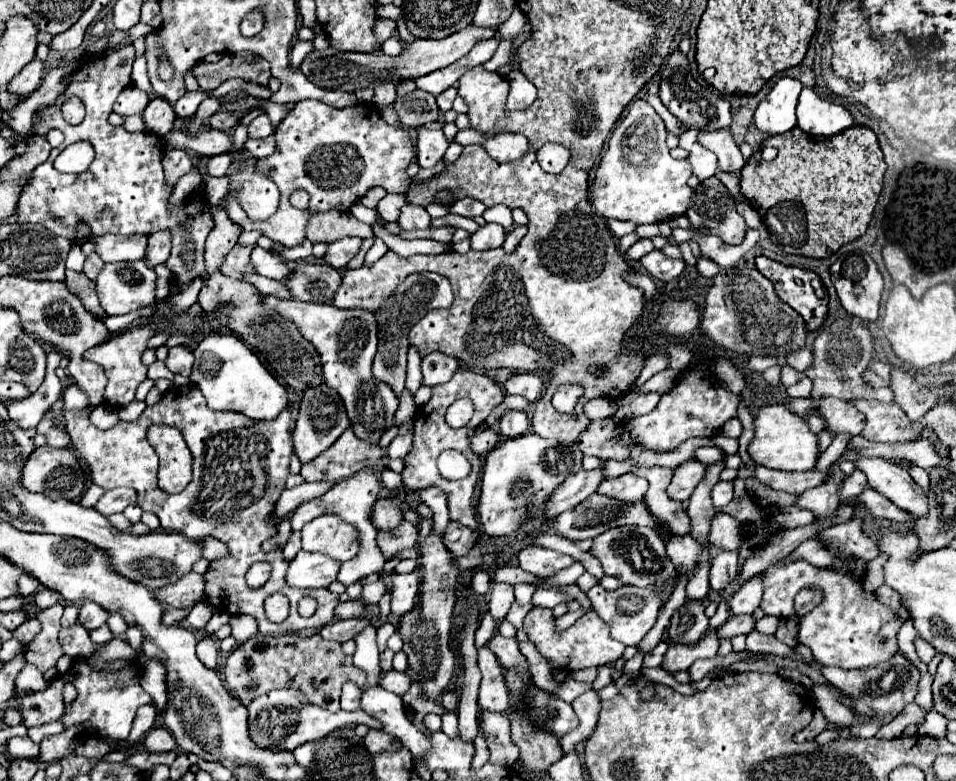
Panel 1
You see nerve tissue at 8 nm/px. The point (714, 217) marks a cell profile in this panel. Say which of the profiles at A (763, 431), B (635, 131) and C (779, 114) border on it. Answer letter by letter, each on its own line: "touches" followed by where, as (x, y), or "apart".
A: apart
B: touches (688, 202)
C: apart

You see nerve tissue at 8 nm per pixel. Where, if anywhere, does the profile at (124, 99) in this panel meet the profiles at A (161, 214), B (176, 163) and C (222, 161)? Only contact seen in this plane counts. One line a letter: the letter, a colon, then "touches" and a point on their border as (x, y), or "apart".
A: touches (117, 97)
B: apart
C: apart

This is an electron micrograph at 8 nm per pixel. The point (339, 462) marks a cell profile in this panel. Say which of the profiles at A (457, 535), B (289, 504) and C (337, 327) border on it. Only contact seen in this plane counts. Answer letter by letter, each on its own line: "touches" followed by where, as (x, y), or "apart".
A: apart
B: touches (319, 482)
C: touches (360, 438)

